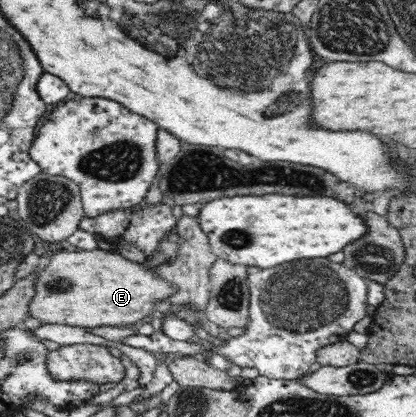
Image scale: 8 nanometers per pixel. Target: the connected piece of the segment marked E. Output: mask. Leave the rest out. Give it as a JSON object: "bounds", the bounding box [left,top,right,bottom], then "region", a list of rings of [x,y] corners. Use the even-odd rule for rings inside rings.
{"bounds":[28,250,174,328],"region":[[[116,250],[61,251],[53,254],[33,280],[34,295],[28,304],[28,316],[42,324],[68,324],[83,328],[126,327],[149,316],[153,301],[169,298],[174,286],[156,276],[155,268],[130,262]]]}

